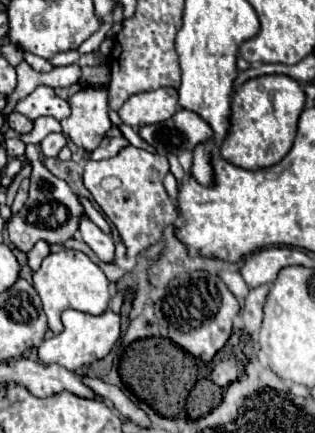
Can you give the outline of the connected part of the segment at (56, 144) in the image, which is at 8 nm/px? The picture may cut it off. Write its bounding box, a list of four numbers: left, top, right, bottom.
[41,134,65,158]

